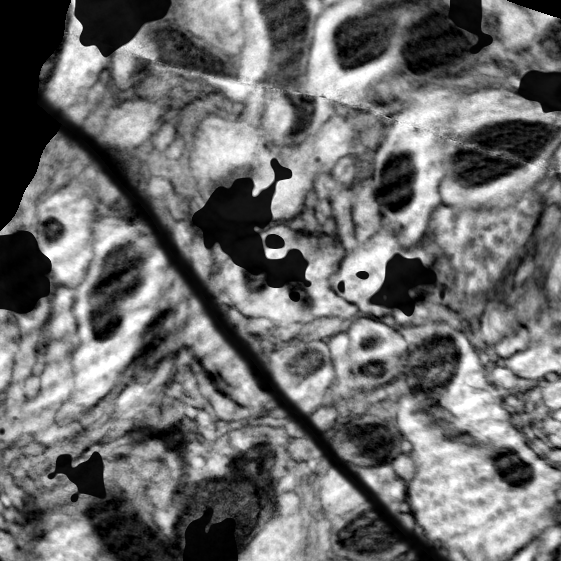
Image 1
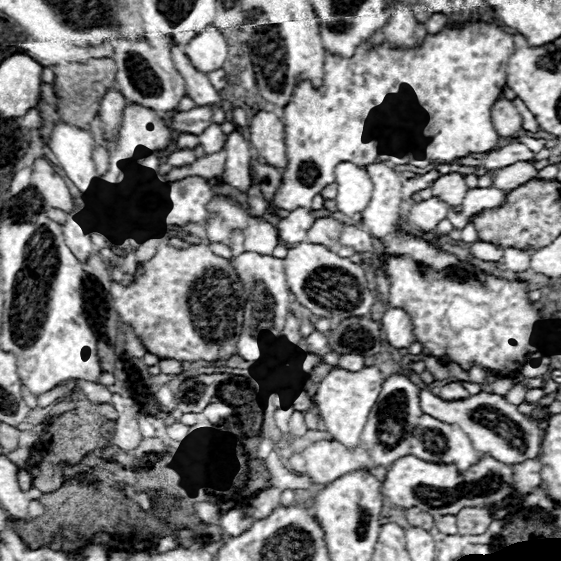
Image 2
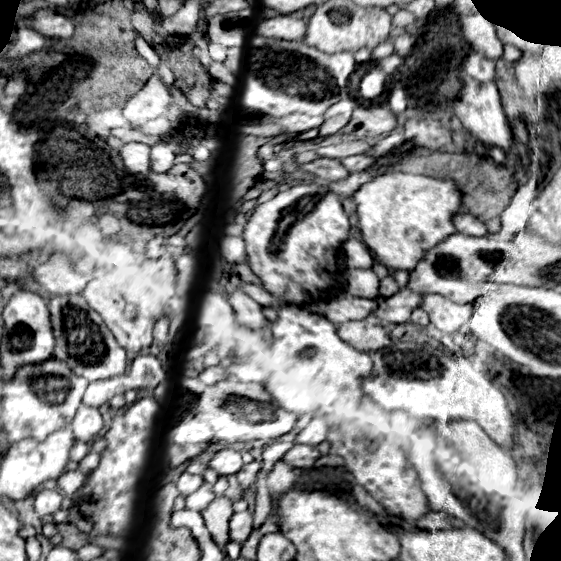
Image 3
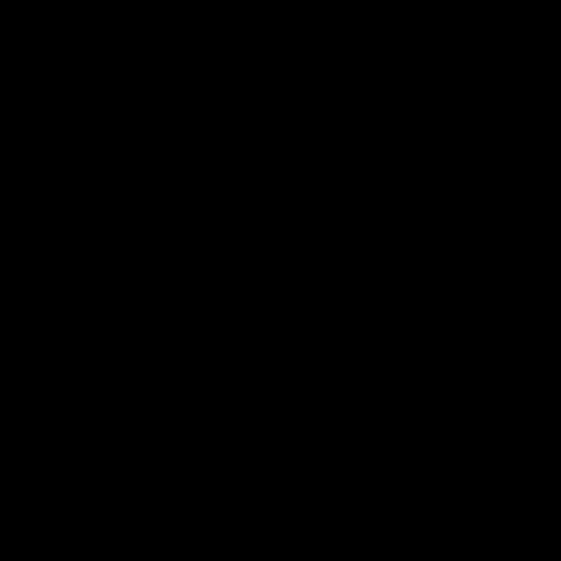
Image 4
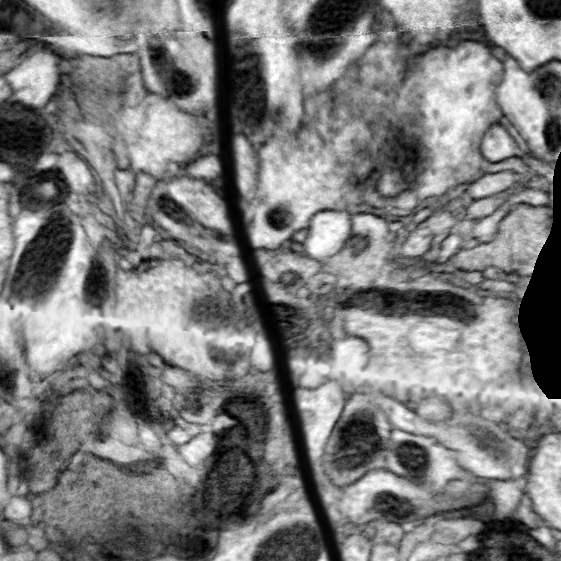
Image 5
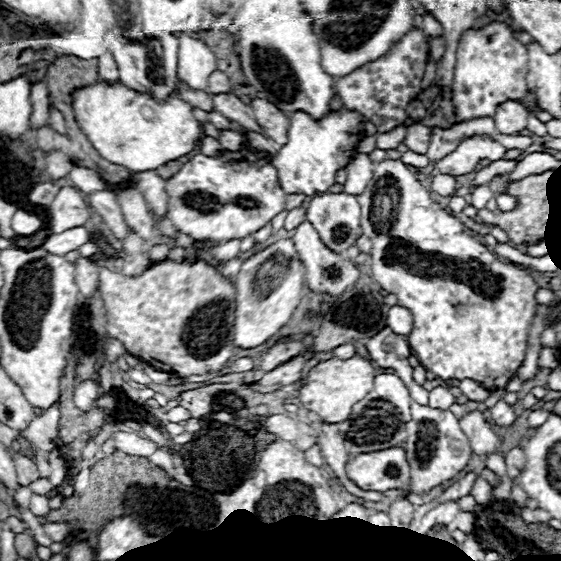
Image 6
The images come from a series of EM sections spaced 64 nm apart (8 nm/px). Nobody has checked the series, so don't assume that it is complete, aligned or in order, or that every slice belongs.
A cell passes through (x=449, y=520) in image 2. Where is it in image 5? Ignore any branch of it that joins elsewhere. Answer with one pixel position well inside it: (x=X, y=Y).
(x=422, y=533)

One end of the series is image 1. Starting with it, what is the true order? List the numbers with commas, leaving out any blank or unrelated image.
1, 6, 3, 5, 2

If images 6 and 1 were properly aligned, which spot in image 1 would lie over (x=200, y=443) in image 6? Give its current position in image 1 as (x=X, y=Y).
(x=213, y=493)

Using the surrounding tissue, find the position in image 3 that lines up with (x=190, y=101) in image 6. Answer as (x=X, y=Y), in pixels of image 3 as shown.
(x=412, y=280)

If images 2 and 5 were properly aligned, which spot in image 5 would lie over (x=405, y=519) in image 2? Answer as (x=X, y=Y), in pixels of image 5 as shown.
(x=372, y=529)

